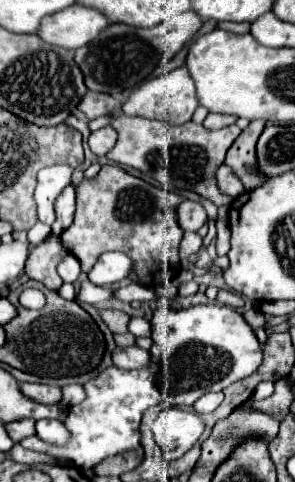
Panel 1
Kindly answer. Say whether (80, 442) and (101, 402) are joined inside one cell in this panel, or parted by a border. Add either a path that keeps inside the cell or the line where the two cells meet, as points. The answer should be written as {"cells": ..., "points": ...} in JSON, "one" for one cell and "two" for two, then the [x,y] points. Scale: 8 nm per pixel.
{"cells":"one","points":[[93,422]]}

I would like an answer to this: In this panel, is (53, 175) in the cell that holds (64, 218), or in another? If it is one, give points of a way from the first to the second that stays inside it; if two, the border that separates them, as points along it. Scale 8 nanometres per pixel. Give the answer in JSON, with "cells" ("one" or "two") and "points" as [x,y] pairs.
{"cells":"two","points":[[51,225],[55,222],[55,199],[58,198],[58,196],[60,196],[62,190],[64,190],[66,186],[69,186],[72,183]]}

